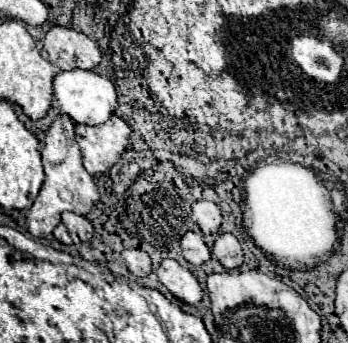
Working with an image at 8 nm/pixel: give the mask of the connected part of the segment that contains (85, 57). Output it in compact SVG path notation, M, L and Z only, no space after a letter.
M58 25L46 33L42 57L46 57L62 71L94 69L102 59L96 41L92 41L80 31Z

